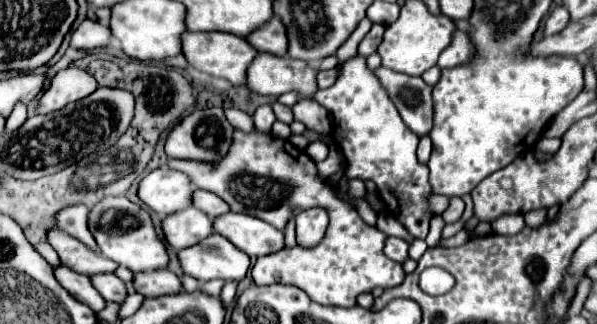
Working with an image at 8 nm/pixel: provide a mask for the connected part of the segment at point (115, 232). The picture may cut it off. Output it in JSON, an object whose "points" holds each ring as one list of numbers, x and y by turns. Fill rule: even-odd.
{"points":[[112,196,96,204,88,216,88,228,96,238,100,252,110,260,118,262,120,266,130,268,132,272,162,270,162,268,168,268,170,264,166,244,158,236,150,214,142,206,130,202,124,196]]}

